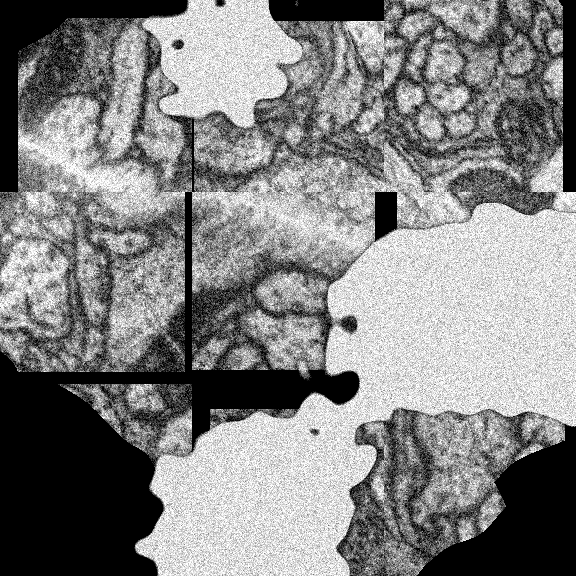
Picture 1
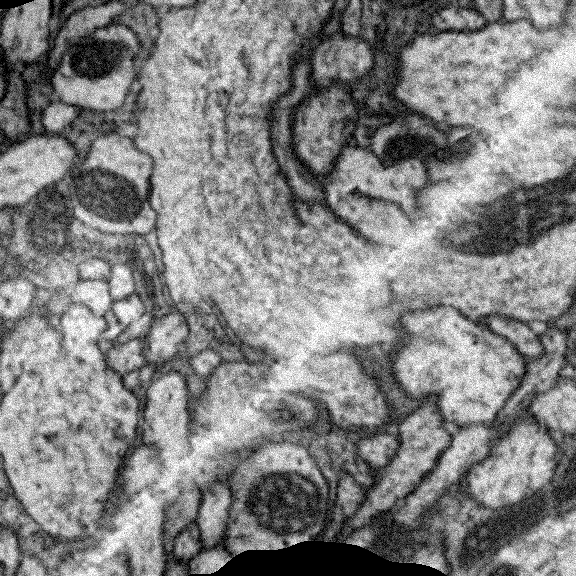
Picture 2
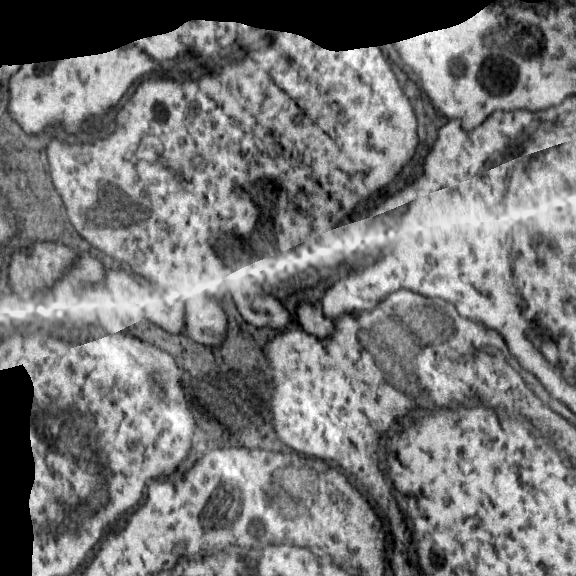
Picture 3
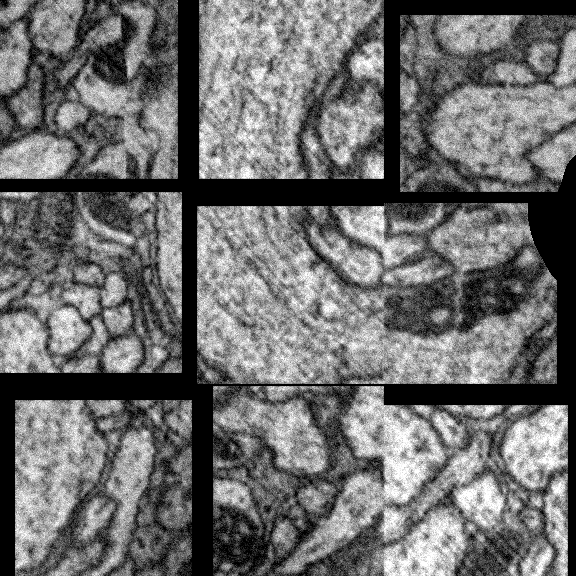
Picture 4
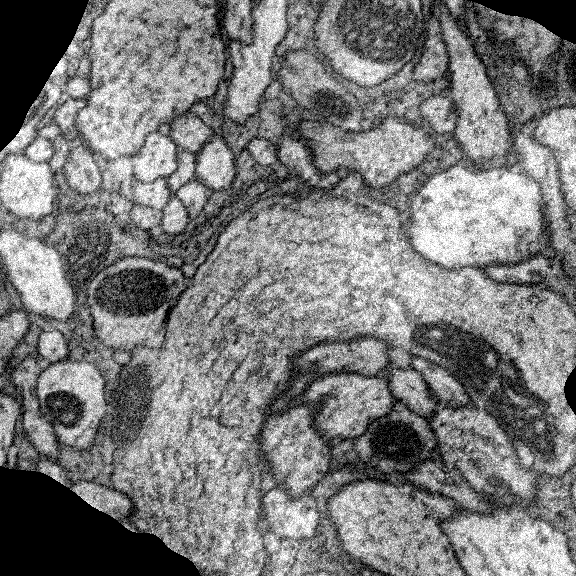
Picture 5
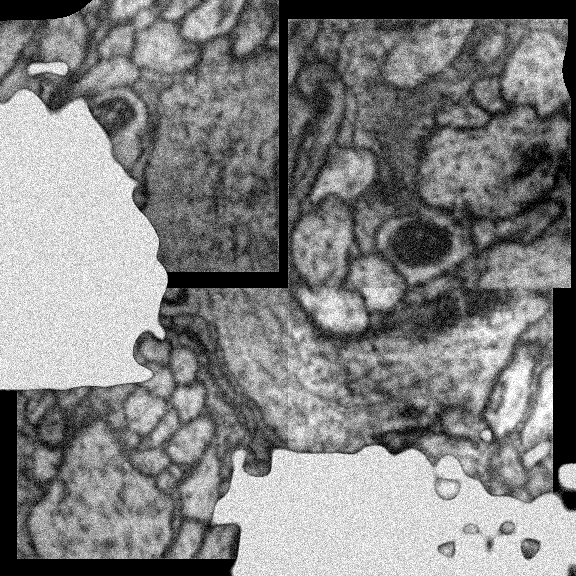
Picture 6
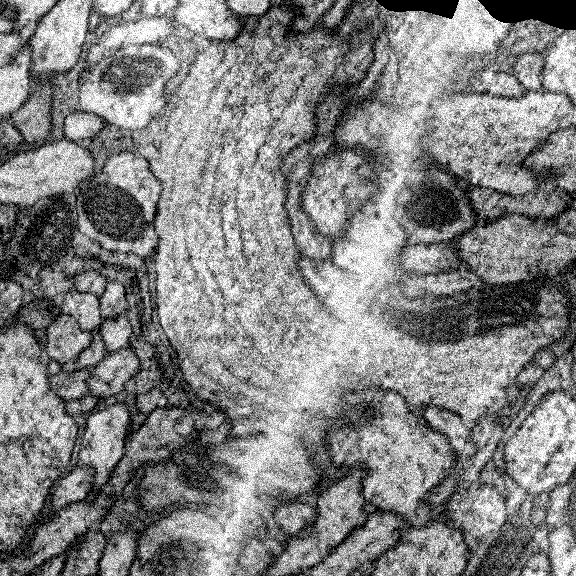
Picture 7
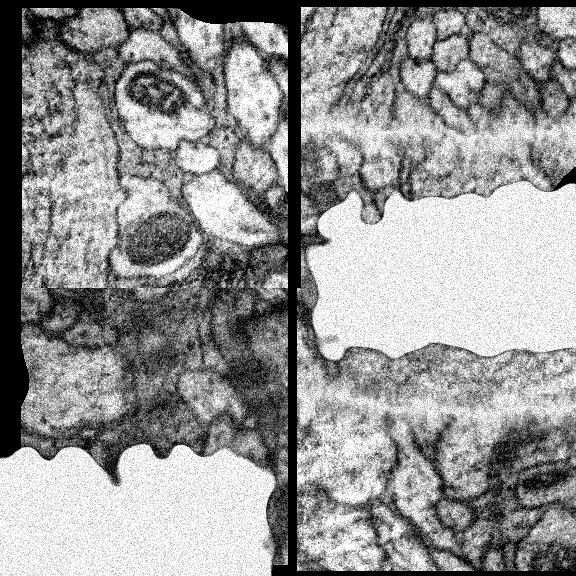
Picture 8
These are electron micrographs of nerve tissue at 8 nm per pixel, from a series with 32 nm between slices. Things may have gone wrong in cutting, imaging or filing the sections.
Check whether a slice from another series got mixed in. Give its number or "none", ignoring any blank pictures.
3

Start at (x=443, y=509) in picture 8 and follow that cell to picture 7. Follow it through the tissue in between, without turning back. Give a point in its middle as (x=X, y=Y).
(x=294, y=518)

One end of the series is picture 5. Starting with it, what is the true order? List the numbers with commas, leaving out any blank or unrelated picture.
5, 4, 2, 7, 1, 6, 8

